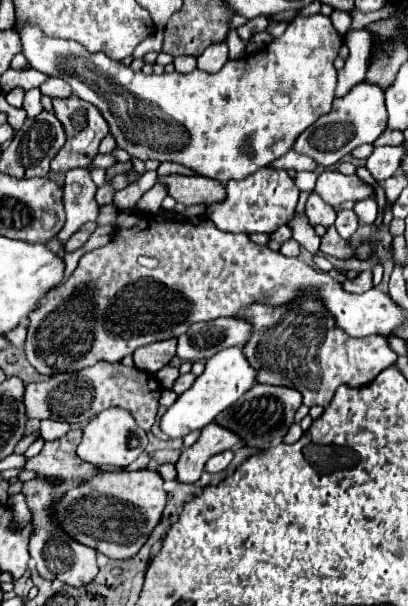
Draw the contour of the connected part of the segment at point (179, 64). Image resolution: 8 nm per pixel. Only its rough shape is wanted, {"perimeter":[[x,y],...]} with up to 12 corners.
{"perimeter":[[179,56],[173,60],[177,72],[193,72],[195,56]]}

